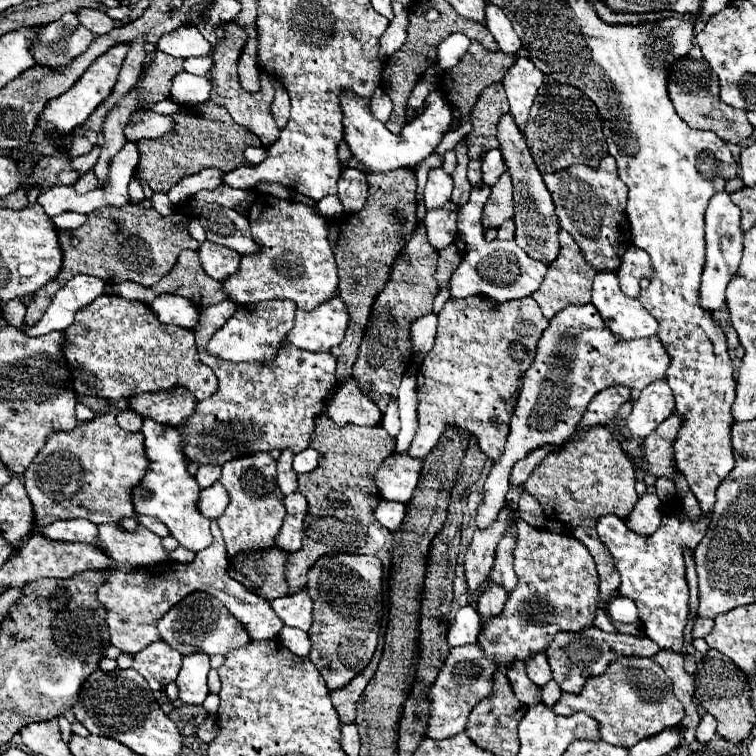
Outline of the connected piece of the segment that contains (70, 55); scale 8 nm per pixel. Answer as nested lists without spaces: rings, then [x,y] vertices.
[[[67,13],[53,23],[39,27],[35,41],[29,45],[35,65],[47,69],[67,67],[75,57],[87,51],[95,35],[81,25],[75,13]]]

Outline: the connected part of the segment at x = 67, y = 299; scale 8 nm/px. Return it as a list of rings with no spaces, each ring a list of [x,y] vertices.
[[[76,275],[69,283],[59,289],[49,311],[46,311],[39,322],[25,329],[27,337],[39,337],[53,331],[63,331],[73,323],[73,317],[79,309],[95,301],[99,295],[111,293],[109,283],[89,275]]]

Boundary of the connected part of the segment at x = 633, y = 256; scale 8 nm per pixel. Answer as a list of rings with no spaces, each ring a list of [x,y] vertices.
[[[631,247],[625,257],[623,257],[623,263],[621,263],[621,269],[617,273],[619,277],[619,285],[621,285],[621,291],[627,295],[627,297],[639,297],[639,281],[643,277],[651,277],[653,275],[653,269],[651,269],[651,259],[649,255],[643,251],[643,249],[637,249],[637,247]]]

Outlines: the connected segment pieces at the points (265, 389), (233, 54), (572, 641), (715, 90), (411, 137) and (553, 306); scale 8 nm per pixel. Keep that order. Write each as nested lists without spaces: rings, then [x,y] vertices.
[[[225,299],[219,305],[207,305],[203,307],[203,317],[199,317],[197,327],[193,329],[195,333],[195,345],[199,351],[199,359],[213,369],[213,373],[219,379],[217,391],[209,397],[203,399],[195,405],[195,413],[187,417],[185,423],[179,425],[179,433],[183,433],[183,453],[189,463],[197,461],[199,465],[225,465],[227,461],[233,461],[235,457],[251,455],[251,453],[261,453],[261,451],[271,451],[271,449],[291,449],[293,453],[299,453],[309,447],[311,435],[315,431],[315,419],[321,415],[325,401],[331,397],[331,393],[339,387],[337,377],[335,377],[335,355],[331,351],[303,351],[295,349],[287,339],[283,339],[283,349],[279,349],[279,357],[275,359],[275,365],[255,365],[255,363],[231,363],[231,361],[219,361],[219,357],[211,357],[207,353],[207,341],[213,337],[215,329],[221,329],[231,315],[237,311],[237,303]]]
[[[225,23],[225,25],[217,27],[217,47],[213,53],[213,69],[211,69],[213,91],[211,91],[209,99],[219,103],[221,107],[225,107],[235,123],[239,123],[245,129],[249,129],[251,133],[255,133],[261,139],[261,143],[265,147],[269,147],[279,137],[279,127],[275,125],[273,115],[271,115],[271,101],[275,97],[275,89],[273,89],[271,77],[267,73],[261,73],[261,91],[247,93],[241,87],[239,75],[237,75],[237,63],[239,63],[239,53],[243,51],[243,43],[247,43],[247,33],[243,33],[243,29],[239,29],[239,25]]]
[[[587,627],[577,633],[557,633],[551,641],[551,645],[545,649],[547,661],[553,671],[553,679],[559,683],[561,691],[565,693],[581,693],[585,681],[595,675],[603,675],[609,663],[617,661],[625,655],[641,655],[641,657],[653,657],[659,653],[659,647],[647,639],[647,637],[633,637],[623,633],[605,633],[597,627]]]
[[[693,45],[687,57],[671,63],[669,67],[669,97],[675,105],[677,115],[693,129],[705,129],[717,133],[725,143],[741,145],[753,133],[753,125],[747,121],[747,113],[743,109],[733,109],[719,99],[719,81],[711,71],[707,61],[701,55],[701,49]]]
[[[351,91],[339,93],[339,105],[343,109],[344,139],[349,143],[349,149],[357,161],[369,167],[371,173],[375,171],[393,171],[399,167],[415,167],[425,157],[435,153],[437,145],[441,143],[443,133],[451,125],[451,105],[447,105],[443,93],[431,91],[425,101],[423,115],[411,119],[401,135],[393,135],[381,121],[371,116],[371,99],[363,99]]]
[[[563,229],[559,231],[559,241],[561,241],[561,253],[559,253],[559,257],[549,265],[547,275],[545,275],[541,287],[531,295],[539,303],[543,315],[547,319],[551,319],[557,311],[561,311],[567,305],[583,305],[583,303],[589,303],[591,301],[591,283],[593,283],[593,277],[597,273],[583,259],[579,247],[575,245],[573,237],[567,231],[563,231]]]

